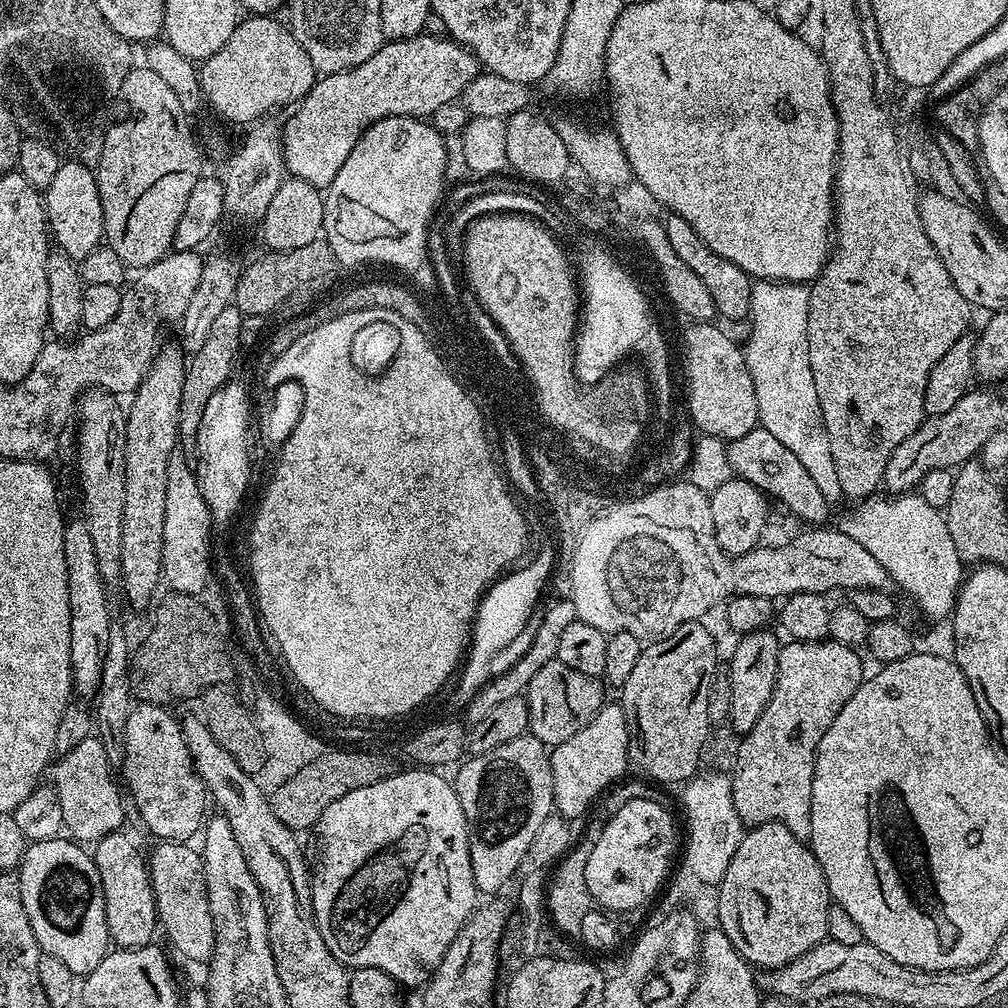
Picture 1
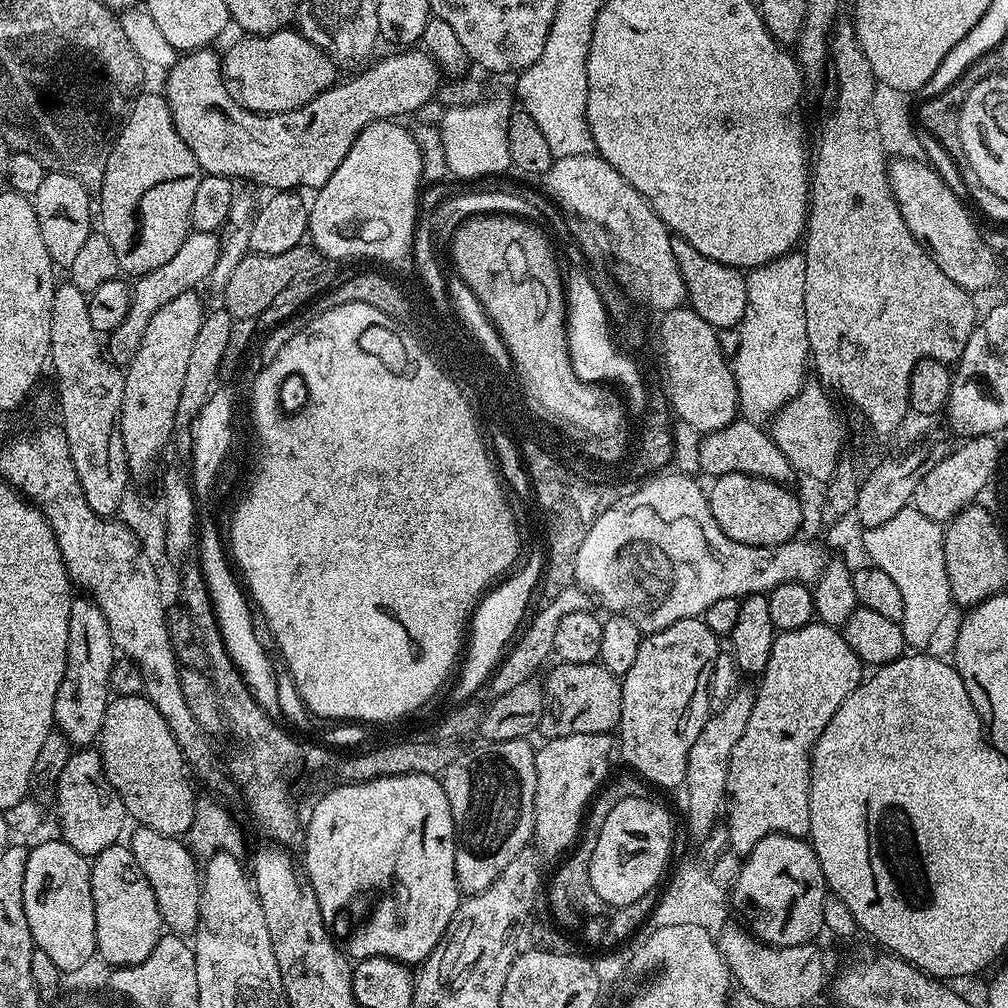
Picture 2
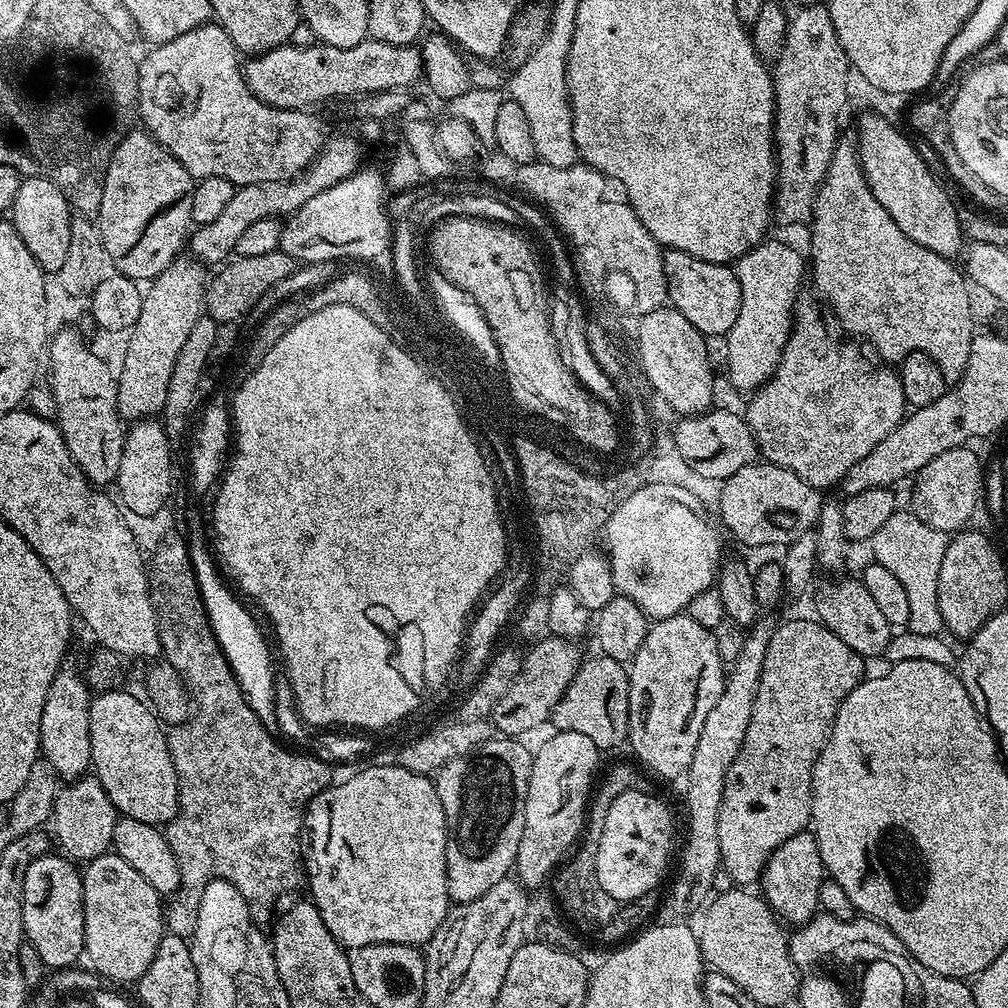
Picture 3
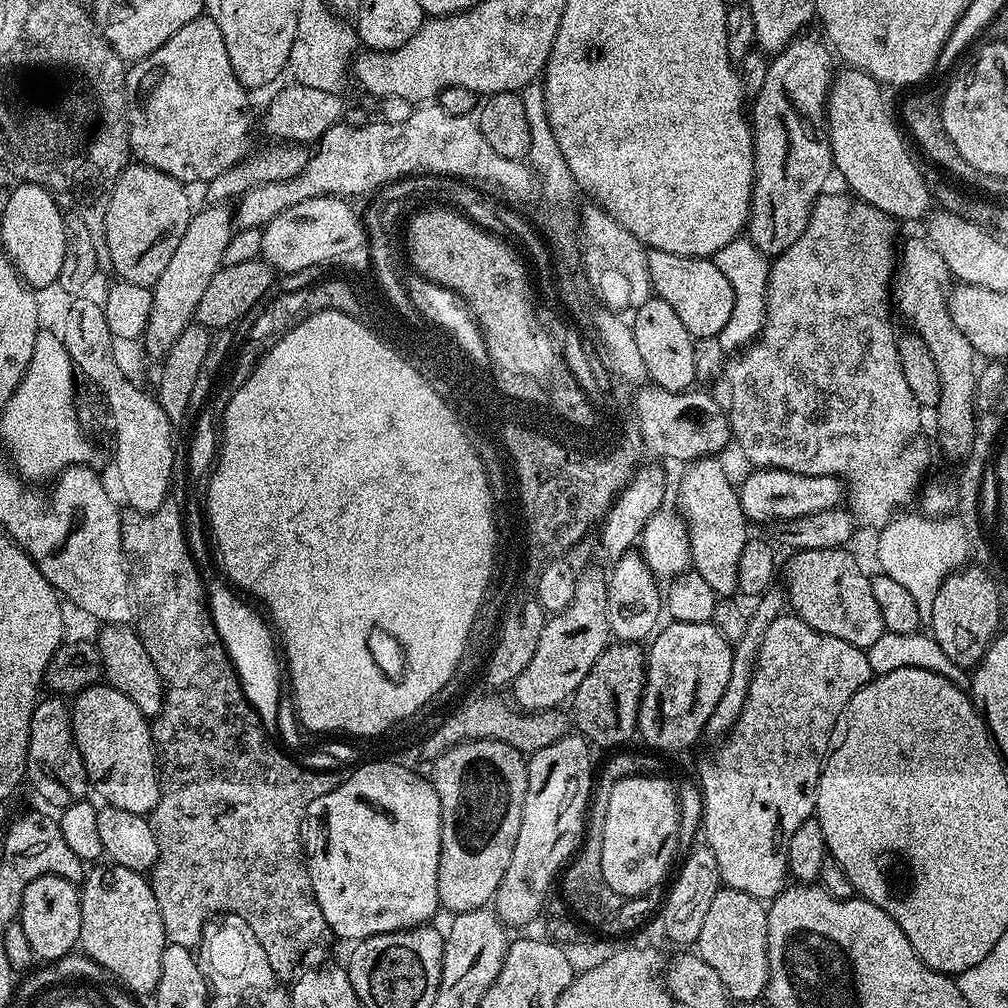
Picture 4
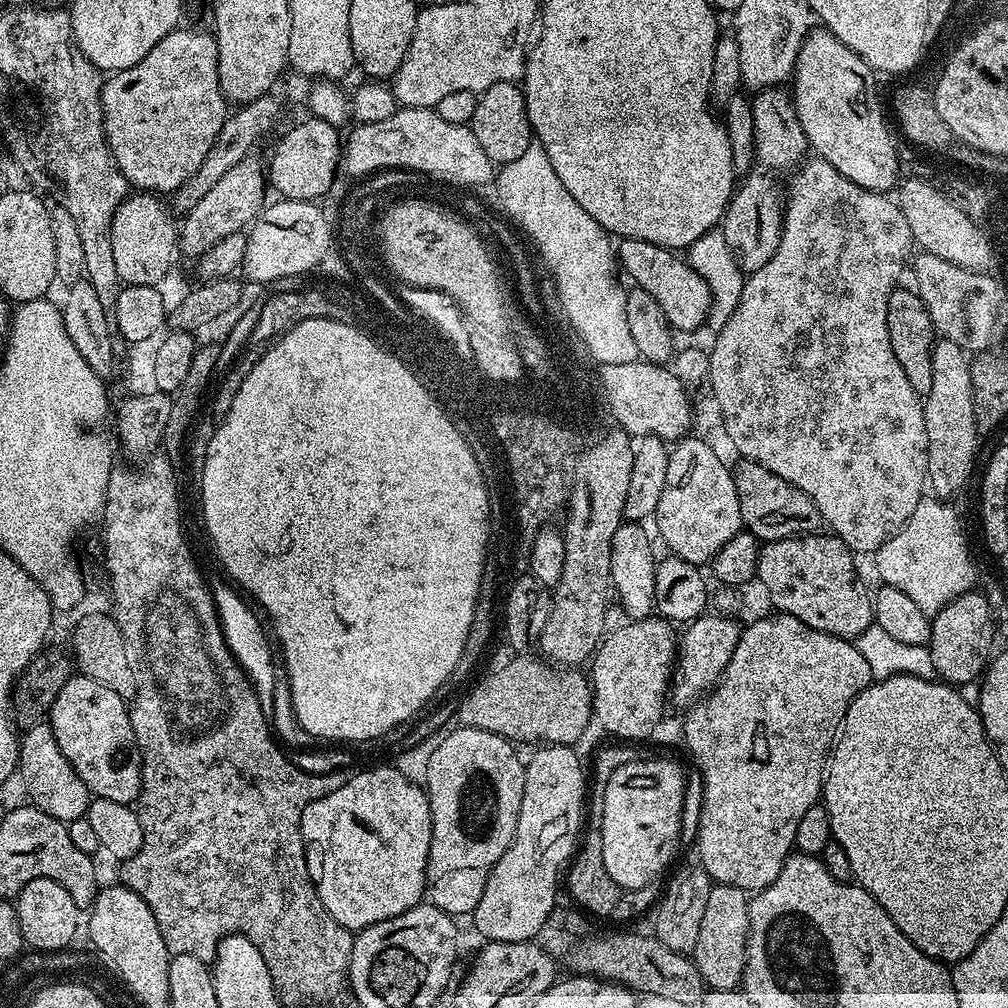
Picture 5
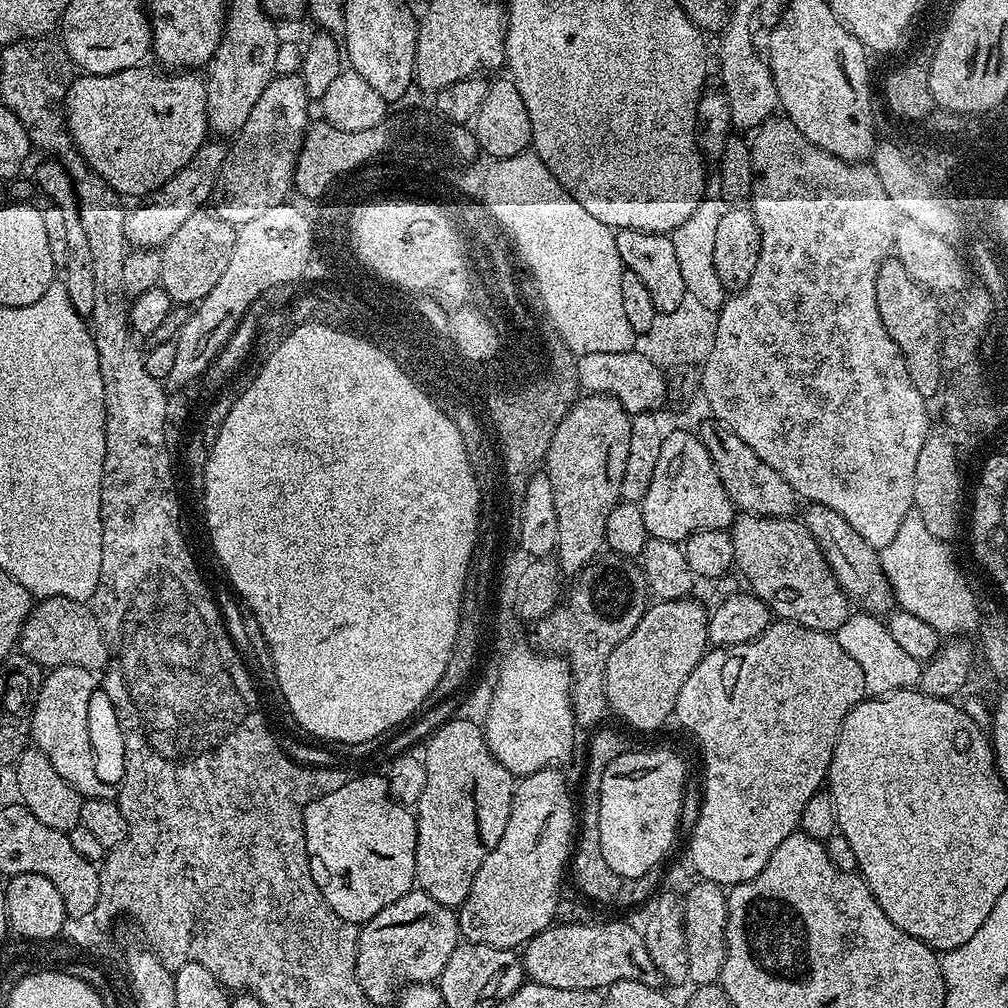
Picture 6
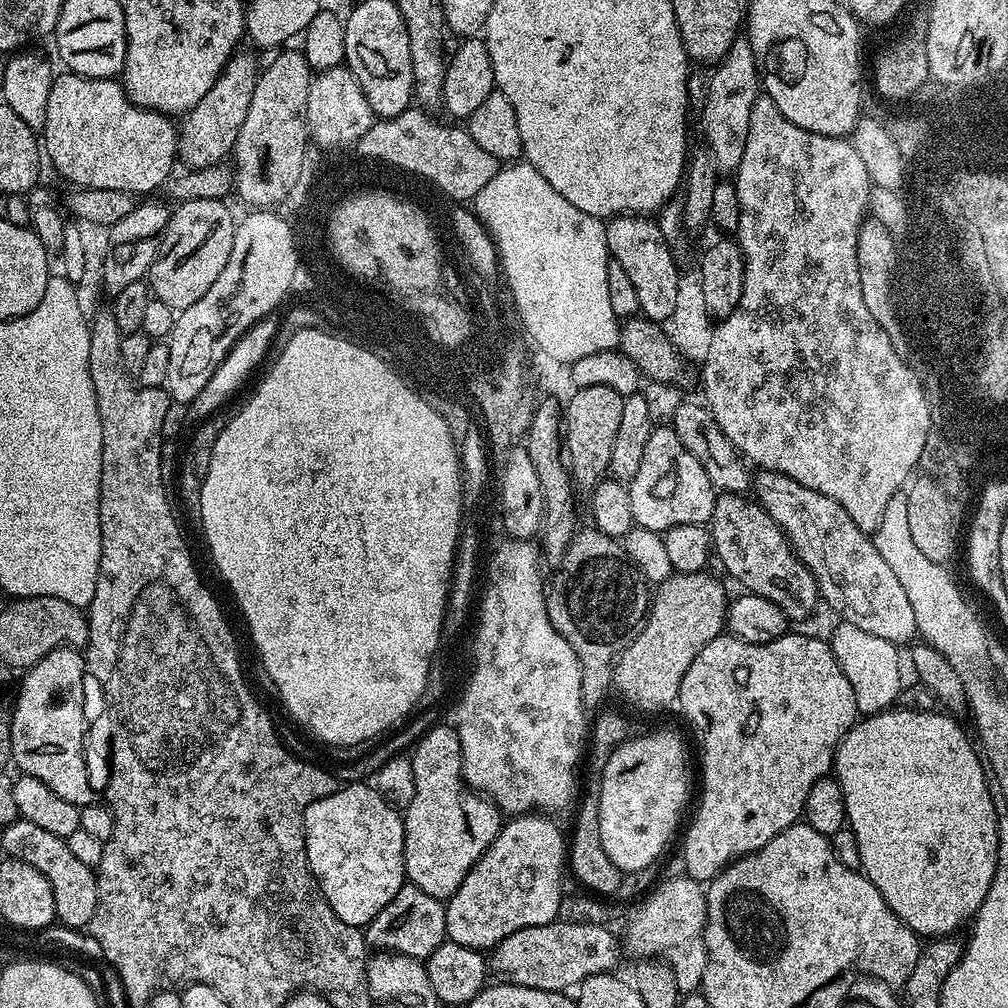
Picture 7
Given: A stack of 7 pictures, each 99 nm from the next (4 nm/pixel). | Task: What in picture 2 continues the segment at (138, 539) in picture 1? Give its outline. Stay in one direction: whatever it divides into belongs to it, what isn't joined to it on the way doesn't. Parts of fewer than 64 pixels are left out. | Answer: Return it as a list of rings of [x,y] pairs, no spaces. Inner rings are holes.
[[[196,290],[183,292],[159,308],[154,318],[150,318],[138,350],[126,365],[120,425],[129,477],[146,475],[152,463],[161,459],[161,452],[172,439],[186,365],[190,363],[194,338],[198,338],[198,326],[202,326],[205,317],[205,313],[200,312],[200,294]]]

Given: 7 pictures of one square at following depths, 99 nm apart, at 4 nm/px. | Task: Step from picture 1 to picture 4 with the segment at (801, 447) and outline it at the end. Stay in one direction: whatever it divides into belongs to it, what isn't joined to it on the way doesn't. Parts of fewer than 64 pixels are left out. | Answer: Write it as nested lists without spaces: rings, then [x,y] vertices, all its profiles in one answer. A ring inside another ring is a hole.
[[[737,238],[722,246],[722,250],[716,252],[714,259],[718,270],[726,274],[727,281],[734,288],[734,310],[730,310],[730,322],[722,326],[719,340],[726,354],[735,354],[747,348],[764,328],[770,260],[769,257],[762,255],[747,238]]]

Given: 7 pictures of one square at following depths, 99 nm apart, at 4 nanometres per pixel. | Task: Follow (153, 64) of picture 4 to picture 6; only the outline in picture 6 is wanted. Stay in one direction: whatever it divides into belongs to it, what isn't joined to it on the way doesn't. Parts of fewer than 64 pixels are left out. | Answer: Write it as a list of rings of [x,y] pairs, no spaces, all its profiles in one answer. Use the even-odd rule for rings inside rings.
[[[137,66],[135,68],[127,68],[121,72],[114,74],[106,74],[105,76],[89,76],[87,74],[77,75],[77,80],[67,85],[66,91],[62,97],[62,111],[66,121],[68,135],[72,137],[72,146],[80,153],[81,158],[87,162],[88,167],[93,172],[99,174],[115,192],[119,192],[121,197],[140,196],[136,198],[147,198],[153,192],[157,192],[170,178],[174,178],[174,174],[178,174],[178,170],[182,170],[184,164],[188,164],[196,156],[196,152],[203,144],[206,143],[206,137],[209,135],[208,115],[206,114],[206,98],[204,97],[205,81],[200,80],[195,71],[184,70],[179,74],[169,74],[167,71],[159,70],[155,72],[149,66]]]

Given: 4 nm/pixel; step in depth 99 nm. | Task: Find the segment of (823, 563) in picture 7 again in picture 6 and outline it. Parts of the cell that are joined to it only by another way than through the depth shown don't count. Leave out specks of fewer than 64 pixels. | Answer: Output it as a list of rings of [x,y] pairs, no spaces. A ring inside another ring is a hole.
[[[809,503],[802,515],[802,523],[823,550],[827,564],[831,566],[837,584],[857,609],[871,613],[877,618],[884,618],[893,611],[894,597],[892,587],[881,568],[880,557],[874,549],[837,511],[821,504]]]

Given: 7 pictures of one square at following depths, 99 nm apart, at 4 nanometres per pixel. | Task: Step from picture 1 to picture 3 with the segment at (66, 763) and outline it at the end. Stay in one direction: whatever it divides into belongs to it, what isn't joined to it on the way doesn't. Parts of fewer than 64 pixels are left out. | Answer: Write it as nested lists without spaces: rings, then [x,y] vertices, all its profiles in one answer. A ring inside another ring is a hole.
[[[85,774],[78,780],[65,783],[57,791],[50,828],[56,831],[56,840],[64,847],[61,848],[63,855],[76,862],[87,862],[103,856],[105,852],[111,849],[112,839],[114,838],[114,826],[116,825],[117,819],[118,813],[116,807],[110,802],[106,790],[102,790],[102,782],[98,782],[95,775]]]

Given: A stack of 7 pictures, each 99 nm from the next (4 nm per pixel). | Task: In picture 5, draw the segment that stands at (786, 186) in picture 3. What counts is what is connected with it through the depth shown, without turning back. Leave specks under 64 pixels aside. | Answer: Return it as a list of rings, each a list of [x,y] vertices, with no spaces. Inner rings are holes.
[[[783,87],[759,91],[752,100],[752,113],[756,135],[756,163],[733,191],[732,201],[728,203],[722,221],[726,246],[732,248],[734,258],[745,274],[762,270],[762,266],[766,266],[766,262],[774,258],[774,250],[778,250],[780,231],[784,225],[782,188],[776,183],[780,176],[787,177],[809,151],[808,139],[796,117],[792,97]]]

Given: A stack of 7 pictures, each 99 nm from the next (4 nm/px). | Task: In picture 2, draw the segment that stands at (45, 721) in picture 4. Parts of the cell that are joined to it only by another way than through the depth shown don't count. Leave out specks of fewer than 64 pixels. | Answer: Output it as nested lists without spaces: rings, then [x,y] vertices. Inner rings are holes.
[[[77,595],[72,601],[70,630],[66,634],[66,674],[54,698],[55,727],[77,749],[84,750],[97,743],[110,703],[110,670],[117,659],[118,653],[110,638],[110,626],[106,626],[102,610],[98,610],[87,595]]]

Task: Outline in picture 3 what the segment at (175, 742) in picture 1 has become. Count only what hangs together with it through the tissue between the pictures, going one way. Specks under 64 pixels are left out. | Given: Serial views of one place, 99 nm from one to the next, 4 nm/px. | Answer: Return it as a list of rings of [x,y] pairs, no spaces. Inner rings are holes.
[[[128,690],[93,695],[92,705],[88,711],[92,751],[90,768],[96,780],[102,782],[102,790],[106,790],[110,802],[121,817],[129,816],[138,822],[166,826],[176,817],[176,811],[180,809],[178,778],[168,749],[168,732],[165,725],[155,711],[143,699],[141,700],[131,696]]]

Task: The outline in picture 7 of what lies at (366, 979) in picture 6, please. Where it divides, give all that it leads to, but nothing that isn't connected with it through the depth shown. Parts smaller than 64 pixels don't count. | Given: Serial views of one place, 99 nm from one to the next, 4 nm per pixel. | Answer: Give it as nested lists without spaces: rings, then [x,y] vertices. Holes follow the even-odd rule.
[[[405,882],[394,894],[394,898],[363,929],[364,941],[369,949],[382,952],[397,952],[403,956],[413,956],[423,961],[438,946],[444,943],[446,930],[445,901],[426,894],[426,890],[418,890],[410,882]]]

